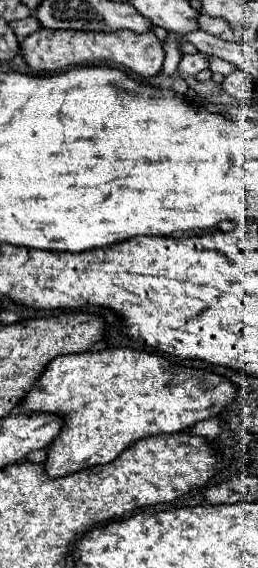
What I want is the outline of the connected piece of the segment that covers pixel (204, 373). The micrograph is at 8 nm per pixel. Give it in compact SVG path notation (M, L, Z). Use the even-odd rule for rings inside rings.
M113 347L95 353L75 353L55 357L47 369L37 377L35 385L25 393L19 407L25 413L55 413L63 419L61 433L47 447L45 475L47 477L65 477L75 471L83 471L93 465L105 465L119 457L125 447L131 443L159 433L179 433L185 427L191 427L199 421L215 417L223 407L227 407L237 397L237 387L207 369L191 369L171 363L169 359L137 351L131 347Z

